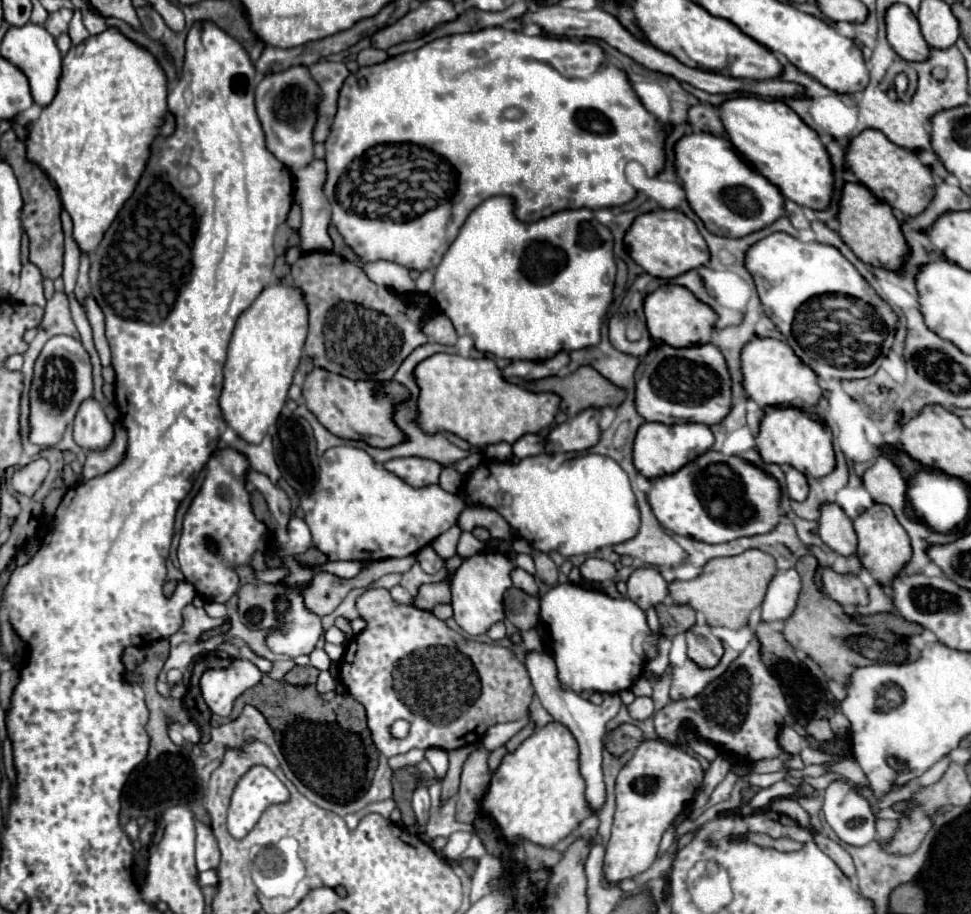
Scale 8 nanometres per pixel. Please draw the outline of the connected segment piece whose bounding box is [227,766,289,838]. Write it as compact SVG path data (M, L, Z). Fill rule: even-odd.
M251 768L237 784L229 806L227 826L233 838L245 838L257 824L263 810L275 802L285 802L287 788L267 768Z

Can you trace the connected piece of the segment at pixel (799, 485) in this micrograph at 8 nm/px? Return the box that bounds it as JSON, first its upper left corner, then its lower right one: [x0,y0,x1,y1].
[783,466,809,502]

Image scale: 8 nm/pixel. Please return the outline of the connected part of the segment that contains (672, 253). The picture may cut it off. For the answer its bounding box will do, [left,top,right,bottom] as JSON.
[625,210,707,280]

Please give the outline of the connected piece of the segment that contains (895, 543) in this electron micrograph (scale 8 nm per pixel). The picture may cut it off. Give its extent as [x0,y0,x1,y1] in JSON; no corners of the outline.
[853,504,911,586]

